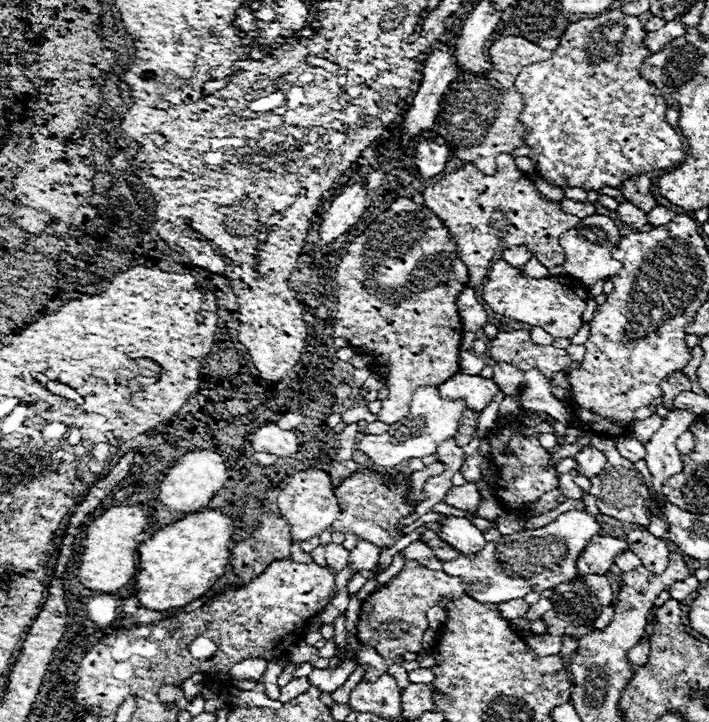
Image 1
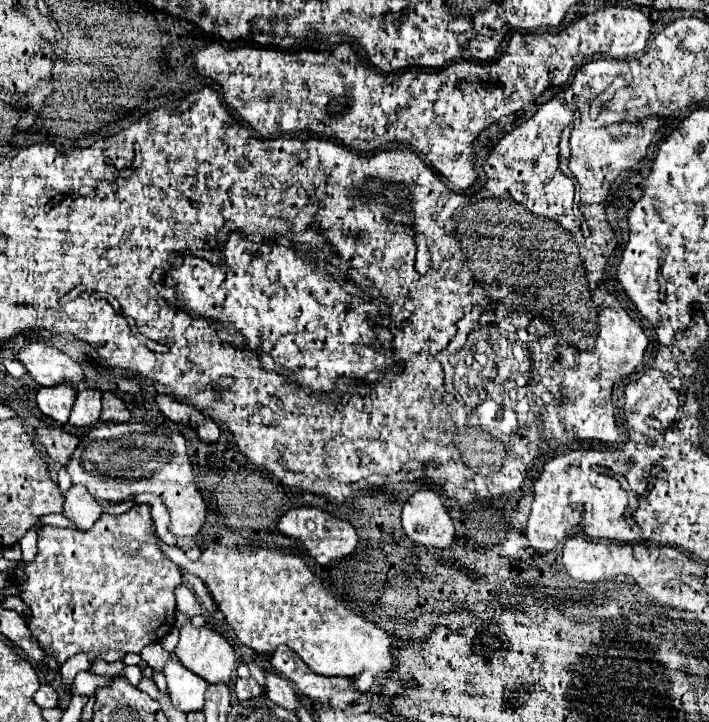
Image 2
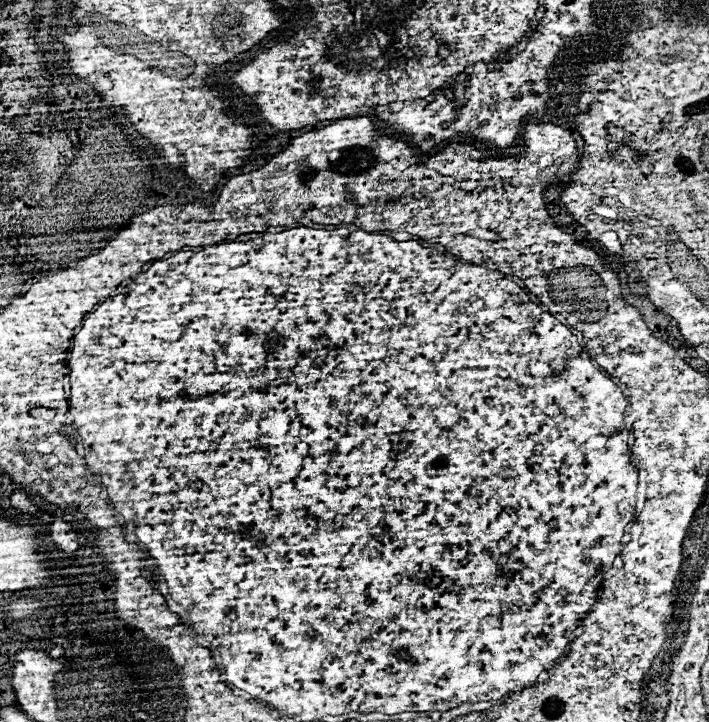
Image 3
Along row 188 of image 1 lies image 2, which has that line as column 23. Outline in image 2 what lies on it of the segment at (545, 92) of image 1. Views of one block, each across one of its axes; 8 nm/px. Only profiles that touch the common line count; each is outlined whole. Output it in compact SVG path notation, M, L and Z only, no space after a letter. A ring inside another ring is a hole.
M150 504L132 506L118 516L102 514L102 518L86 532L42 526L38 530L38 556L34 562L26 564L26 574L28 580L18 586L22 590L20 598L32 610L28 626L38 636L38 644L46 656L54 654L60 664L78 652L84 652L88 660L102 658L106 662L116 662L128 652L140 654L146 644L160 642L174 626L174 588L182 584L182 572L158 546ZM156 606L166 608L164 612L154 612ZM140 616L148 620L142 620Z

